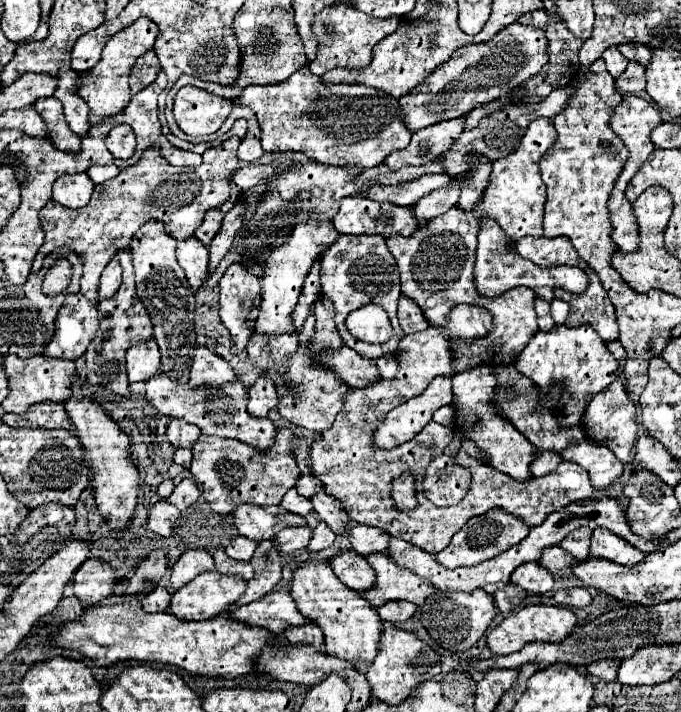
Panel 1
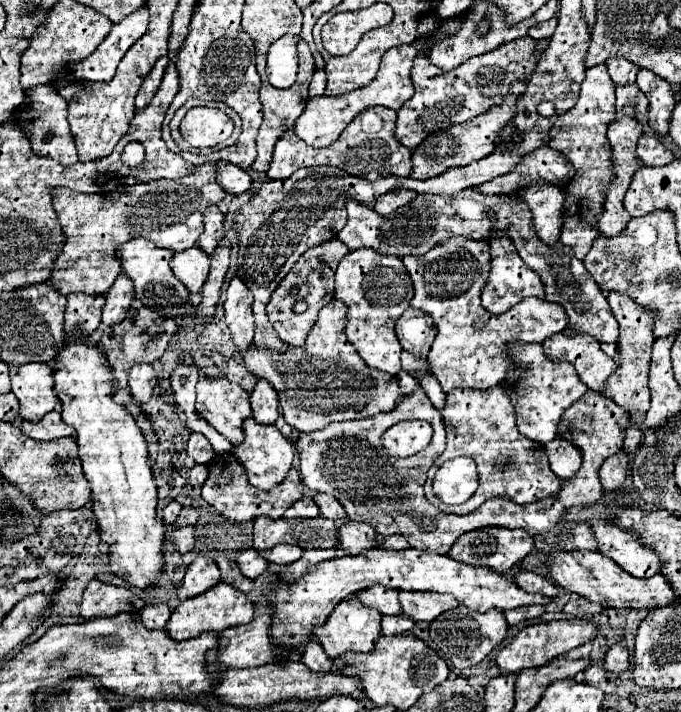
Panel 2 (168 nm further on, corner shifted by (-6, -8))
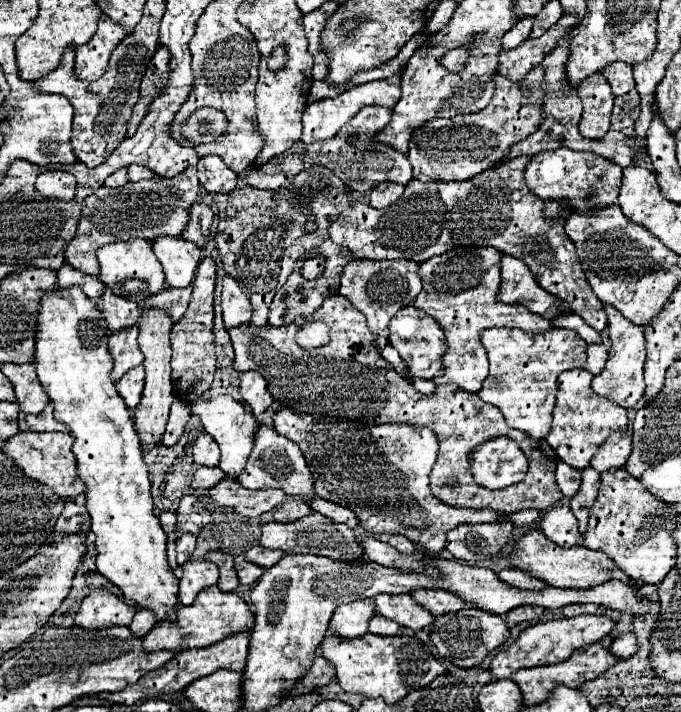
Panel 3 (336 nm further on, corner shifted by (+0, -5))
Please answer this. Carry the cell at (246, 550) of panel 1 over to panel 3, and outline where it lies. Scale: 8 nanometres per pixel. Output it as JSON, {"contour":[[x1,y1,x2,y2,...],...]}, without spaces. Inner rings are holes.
{"contour":[[236,556,234,566,236,566,236,572,238,572,240,584,244,584,244,586,252,586,252,584,256,584,256,580,264,574,264,568,260,568,260,566,256,566,256,564,244,560,242,556]]}

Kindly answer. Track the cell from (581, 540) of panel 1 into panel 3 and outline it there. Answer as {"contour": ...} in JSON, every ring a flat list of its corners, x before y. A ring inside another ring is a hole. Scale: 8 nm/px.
{"contour":[[554,506,544,512,540,520,542,532,560,546,576,546,580,542,578,520,570,506]]}

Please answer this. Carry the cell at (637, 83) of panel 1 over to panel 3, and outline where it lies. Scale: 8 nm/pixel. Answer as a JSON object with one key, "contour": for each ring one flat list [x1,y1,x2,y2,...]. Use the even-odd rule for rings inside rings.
{"contour":[[632,90,626,96,620,96,614,100,614,112,612,112,612,130,624,130,630,128,640,114,640,98,638,92]]}

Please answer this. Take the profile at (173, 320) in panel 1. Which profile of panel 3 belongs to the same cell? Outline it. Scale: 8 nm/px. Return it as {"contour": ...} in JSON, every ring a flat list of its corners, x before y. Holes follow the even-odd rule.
{"contour":[[128,240,128,242,112,242,106,246,100,246,96,250,98,262,100,262,100,280,118,296,124,296,134,302,142,302,152,294,158,294,162,288,166,288,164,272,160,270,160,262,156,262,156,256,152,254,150,242,144,240]]}

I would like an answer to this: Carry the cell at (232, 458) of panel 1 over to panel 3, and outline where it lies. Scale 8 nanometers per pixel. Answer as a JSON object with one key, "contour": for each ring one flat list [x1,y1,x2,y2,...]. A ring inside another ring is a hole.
{"contour":[[226,478,224,482,218,482,218,486,208,490,208,496,218,504,218,506,230,506,242,516,260,516,268,510,274,510,280,506,286,498,282,490,248,490,240,486,238,480]]}

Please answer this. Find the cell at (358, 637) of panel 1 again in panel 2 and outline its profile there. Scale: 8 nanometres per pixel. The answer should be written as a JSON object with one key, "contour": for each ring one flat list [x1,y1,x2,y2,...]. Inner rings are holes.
{"contour":[[350,595,334,607,334,611,328,615,328,619,322,625,314,627,314,635,318,637,320,645,324,647,330,659,338,659,342,653,348,653,348,651,370,653,374,649,376,639,380,637,380,619,382,615,376,609,364,607,356,595]]}

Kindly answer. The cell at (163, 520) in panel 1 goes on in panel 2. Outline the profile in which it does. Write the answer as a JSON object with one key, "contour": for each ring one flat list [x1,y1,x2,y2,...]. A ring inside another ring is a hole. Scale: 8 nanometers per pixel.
{"contour":[[166,525,166,539,168,539,180,553,188,553,188,551,194,549,194,527]]}

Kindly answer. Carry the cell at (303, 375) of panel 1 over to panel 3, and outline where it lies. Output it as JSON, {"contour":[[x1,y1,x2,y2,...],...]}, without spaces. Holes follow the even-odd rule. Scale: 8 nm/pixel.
{"contour":[[340,294,324,300,324,304,310,314,312,320,322,320,330,326,332,340,324,348,304,350,296,344,294,336,306,318,296,318,286,326,254,326,242,324,230,328,232,346,236,352,234,368,238,372,260,372,274,400,282,406,298,410,300,414,328,414,340,416,366,424,388,424,402,422,412,426,430,426,438,438,440,450,438,460,430,474,432,494,454,508,492,508,502,514,512,514,520,510,548,510,562,500,554,472,556,472,556,452,546,440,534,440,528,434,510,428,504,422,500,410,492,404,480,400,478,394,460,390,454,384,438,386,434,396,424,396,414,390,412,382,402,378,376,350,374,336,366,326,366,318,352,302],[498,436,508,436,518,442,520,450,528,458,528,472,522,484,514,484,502,490,486,490,478,486,468,470,468,454,478,444,494,440]]}

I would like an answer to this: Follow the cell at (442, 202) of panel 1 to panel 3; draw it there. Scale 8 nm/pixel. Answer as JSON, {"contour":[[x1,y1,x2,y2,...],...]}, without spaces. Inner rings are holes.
{"contour":[[558,148,558,150,546,150,532,156,524,176,526,176,528,188,542,200,566,198,570,200,576,212,588,213,590,212,588,208,616,202,620,180,622,180,622,168,606,158,600,158,598,154]]}

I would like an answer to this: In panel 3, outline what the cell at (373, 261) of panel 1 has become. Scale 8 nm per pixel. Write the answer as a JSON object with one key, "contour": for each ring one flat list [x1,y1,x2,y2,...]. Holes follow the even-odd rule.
{"contour":[[352,260,342,274,340,294,346,296,368,320,368,328,376,336,376,348,382,350,388,342,388,322,396,316,396,312,414,302,418,292,422,290,422,282,418,276,418,264,412,260,380,260,380,262,356,262]]}

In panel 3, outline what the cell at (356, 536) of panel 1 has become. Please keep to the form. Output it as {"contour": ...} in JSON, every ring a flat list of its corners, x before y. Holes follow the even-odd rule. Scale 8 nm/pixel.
{"contour":[[390,536,388,542,390,542,390,546,394,546,402,554,412,554,416,550,414,544,408,538,404,538,404,536]]}

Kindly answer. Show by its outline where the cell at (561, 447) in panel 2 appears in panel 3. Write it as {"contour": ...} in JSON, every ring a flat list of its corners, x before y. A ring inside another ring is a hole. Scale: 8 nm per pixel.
{"contour":[[558,462,556,482,558,482,562,494,572,498,580,490,580,470,576,470,576,468,572,468,572,466,564,464,564,462]]}

